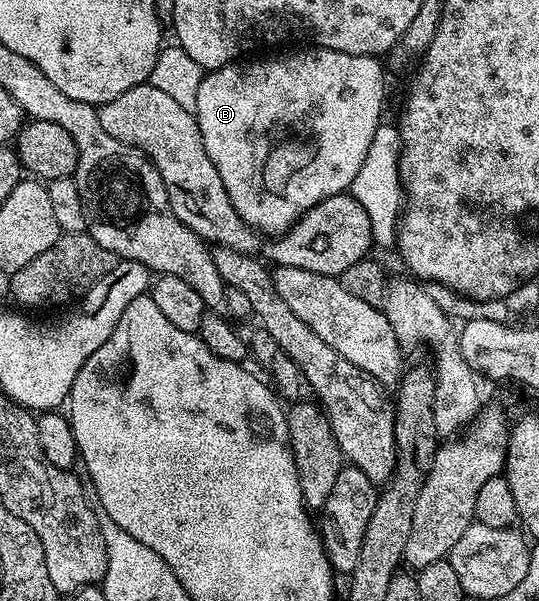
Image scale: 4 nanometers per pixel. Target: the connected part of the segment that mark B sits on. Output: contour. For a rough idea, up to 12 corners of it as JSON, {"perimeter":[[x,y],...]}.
{"perimeter":[[377,56],[227,63],[194,114],[268,237],[345,194],[384,111]]}

